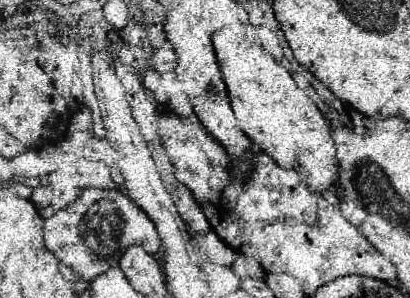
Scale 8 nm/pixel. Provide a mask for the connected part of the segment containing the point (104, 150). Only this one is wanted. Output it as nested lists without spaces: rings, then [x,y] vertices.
[[[97,138],[97,152],[89,152],[89,148],[85,146],[85,150],[83,150],[83,156],[87,158],[87,160],[99,160],[99,162],[105,162],[105,164],[109,164],[109,166],[113,166],[115,164],[115,152],[113,152],[113,146],[103,138]]]

